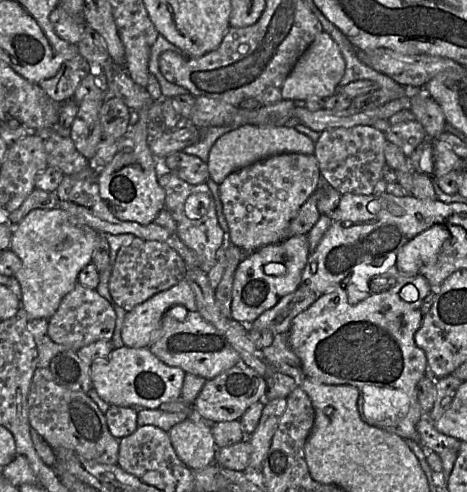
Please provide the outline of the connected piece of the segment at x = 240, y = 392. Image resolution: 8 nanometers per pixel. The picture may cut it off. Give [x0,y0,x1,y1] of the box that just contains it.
[193,363,265,423]

